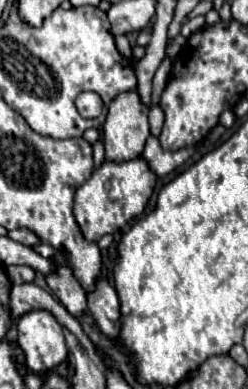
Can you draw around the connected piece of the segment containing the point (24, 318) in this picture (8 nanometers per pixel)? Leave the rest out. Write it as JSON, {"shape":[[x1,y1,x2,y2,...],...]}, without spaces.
{"shape":[[35,309,21,315,17,323,17,343,25,353,27,367,45,373,67,359,69,351,63,337,63,327,51,311]]}

